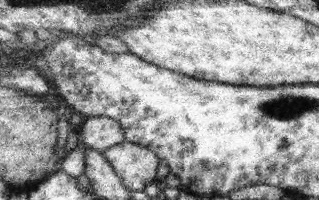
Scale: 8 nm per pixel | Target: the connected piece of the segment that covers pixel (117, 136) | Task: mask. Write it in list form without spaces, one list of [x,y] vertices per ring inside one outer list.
[[[111,117],[84,118],[82,124],[82,143],[88,148],[105,152],[127,139],[121,123]]]

